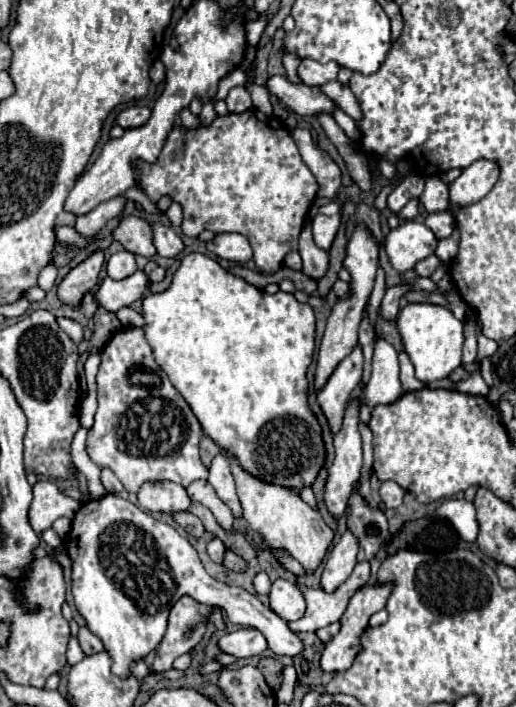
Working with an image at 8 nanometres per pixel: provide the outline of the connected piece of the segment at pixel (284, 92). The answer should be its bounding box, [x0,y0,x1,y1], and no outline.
[267,77,337,117]

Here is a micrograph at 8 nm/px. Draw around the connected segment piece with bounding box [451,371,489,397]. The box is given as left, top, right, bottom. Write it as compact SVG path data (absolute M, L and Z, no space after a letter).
M479 371L469 373L467 379L457 381L451 389L453 389L453 391L459 391L459 393L465 393L465 395L481 395L481 397L485 397L485 395L489 393L489 387L487 387L487 383L483 381L483 377L481 377Z

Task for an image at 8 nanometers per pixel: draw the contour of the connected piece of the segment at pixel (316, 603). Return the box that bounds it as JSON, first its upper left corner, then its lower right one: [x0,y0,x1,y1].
[289,561,369,631]

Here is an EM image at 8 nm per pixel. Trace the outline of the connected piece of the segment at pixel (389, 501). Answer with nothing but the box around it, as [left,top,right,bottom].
[379,481,405,507]

